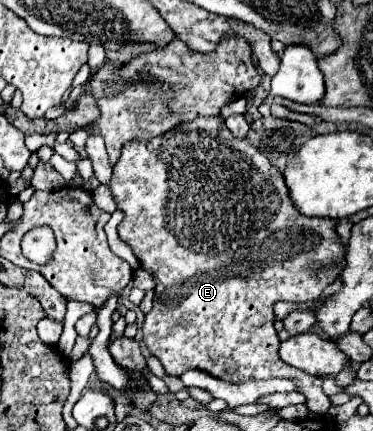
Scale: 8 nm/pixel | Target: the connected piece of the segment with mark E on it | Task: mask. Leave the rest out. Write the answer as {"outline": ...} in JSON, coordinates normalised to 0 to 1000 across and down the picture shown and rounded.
{"outline":[[[568,269],[568,274],[525,274],[525,283],[483,288],[472,302],[456,302],[450,311],[434,311],[429,320],[413,320],[402,329],[370,329],[354,325],[332,339],[322,371],[306,385],[306,404],[295,418],[295,445],[311,464],[311,483],[332,492],[332,510],[316,524],[322,552],[354,571],[359,589],[370,594],[375,613],[386,626],[402,626],[418,645],[418,668],[413,668],[413,715],[391,729],[391,752],[381,756],[386,770],[386,798],[418,826],[440,858],[450,868],[483,872],[493,858],[531,854],[547,858],[579,877],[595,877],[606,886],[665,886],[665,882],[692,882],[692,877],[788,877],[799,886],[804,910],[820,919],[820,942],[826,951],[858,961],[858,951],[879,956],[885,928],[863,910],[863,882],[831,868],[815,868],[767,840],[751,835],[745,807],[751,807],[751,784],[735,761],[735,701],[761,696],[761,701],[826,701],[847,696],[917,631],[922,622],[922,589],[928,571],[917,566],[901,524],[906,510],[890,506],[836,506],[815,501],[794,478],[788,464],[777,459],[772,432],[761,422],[761,408],[751,394],[740,394],[708,357],[697,357],[665,325],[633,325],[622,320],[622,306],[601,292],[595,269]]]}

